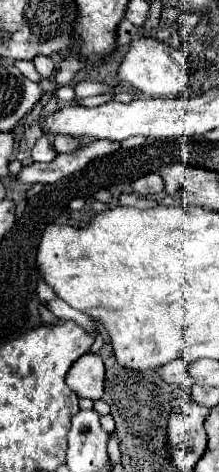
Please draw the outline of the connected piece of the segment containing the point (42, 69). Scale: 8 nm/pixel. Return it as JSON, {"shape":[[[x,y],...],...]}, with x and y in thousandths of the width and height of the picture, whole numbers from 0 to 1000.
{"shape":[[[169,117],[151,125],[151,133],[160,133],[160,146],[178,150],[187,163],[233,163],[242,150],[251,150],[251,138],[242,138],[233,121],[215,121],[215,117]]]}

